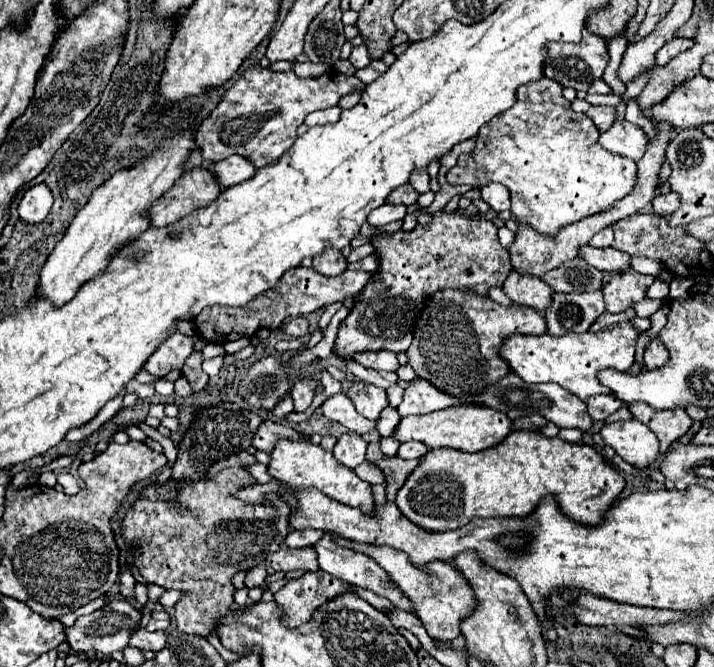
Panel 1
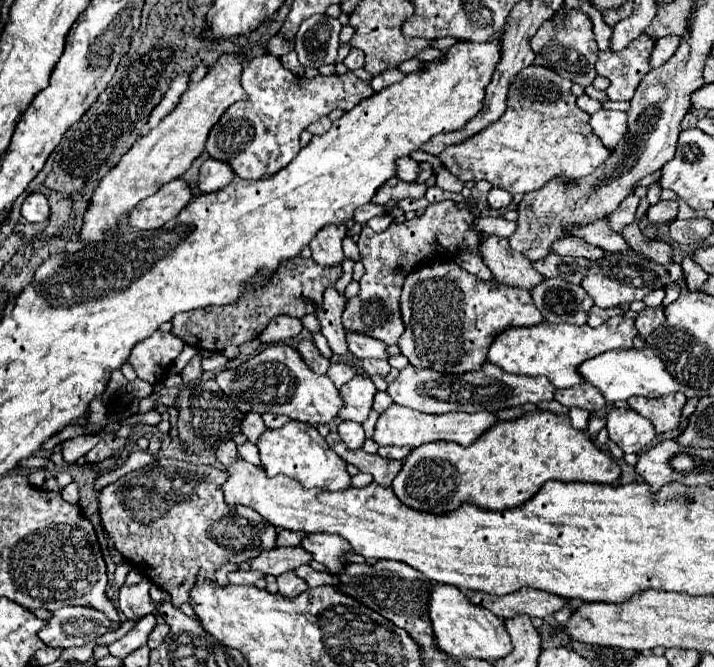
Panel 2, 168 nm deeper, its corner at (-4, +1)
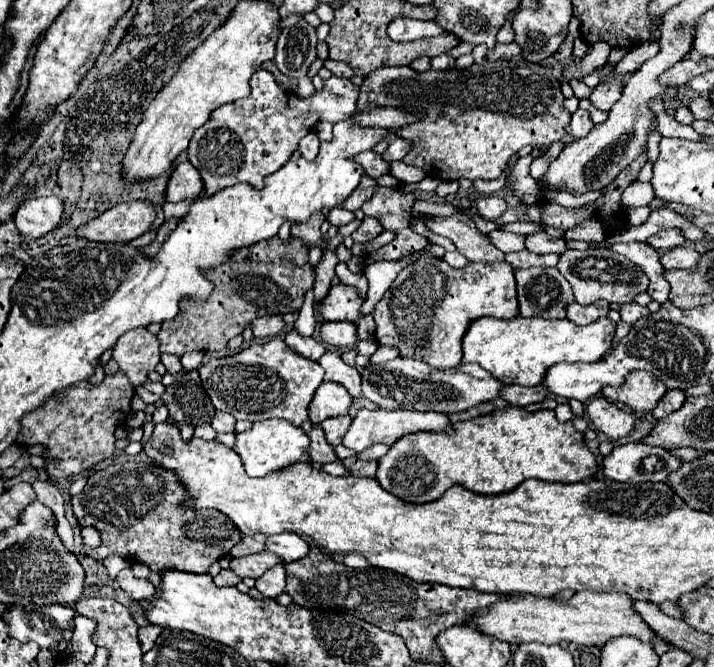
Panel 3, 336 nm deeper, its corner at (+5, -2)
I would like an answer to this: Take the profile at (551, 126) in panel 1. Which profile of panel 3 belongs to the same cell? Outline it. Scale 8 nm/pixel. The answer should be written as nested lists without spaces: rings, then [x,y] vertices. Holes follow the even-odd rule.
[[[513,57],[509,61],[487,61],[473,63],[471,67],[457,69],[449,67],[445,71],[429,69],[425,73],[417,73],[411,67],[381,67],[363,79],[357,111],[367,111],[373,107],[393,107],[403,113],[419,115],[419,121],[397,129],[397,137],[411,141],[411,151],[405,155],[405,163],[423,169],[429,177],[437,177],[443,181],[451,179],[497,179],[507,161],[525,145],[531,147],[549,147],[553,141],[559,141],[565,135],[565,123],[569,123],[569,111],[563,107],[563,95],[559,87],[559,79],[551,73],[551,69],[531,63],[523,57]]]

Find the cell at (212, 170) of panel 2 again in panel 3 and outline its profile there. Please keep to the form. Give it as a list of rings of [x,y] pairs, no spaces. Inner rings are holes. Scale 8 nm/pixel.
[[[189,161],[179,163],[169,177],[165,201],[197,199],[199,195],[201,195],[201,177],[197,175],[197,169]]]

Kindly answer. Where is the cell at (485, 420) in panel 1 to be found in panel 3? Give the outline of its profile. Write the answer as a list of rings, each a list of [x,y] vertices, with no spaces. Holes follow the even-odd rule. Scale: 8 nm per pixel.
[[[359,409],[357,415],[353,417],[353,421],[351,421],[349,431],[343,437],[343,445],[349,447],[349,449],[353,449],[353,451],[363,451],[365,447],[371,447],[375,443],[391,445],[401,435],[407,435],[407,433],[417,433],[417,431],[443,431],[443,429],[447,429],[447,425],[449,425],[447,415],[433,413],[433,411],[421,413],[421,411],[409,411],[409,409],[397,409],[397,411],[385,411],[385,409],[369,411],[369,409]]]

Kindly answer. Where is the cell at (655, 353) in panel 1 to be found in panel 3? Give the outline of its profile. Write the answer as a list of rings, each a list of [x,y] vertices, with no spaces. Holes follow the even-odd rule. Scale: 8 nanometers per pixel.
[[[633,301],[633,303],[625,303],[625,305],[621,305],[619,313],[621,313],[621,319],[623,319],[625,323],[633,325],[637,319],[649,315],[649,309],[647,309],[647,307],[641,307],[641,305],[637,305],[637,303]]]

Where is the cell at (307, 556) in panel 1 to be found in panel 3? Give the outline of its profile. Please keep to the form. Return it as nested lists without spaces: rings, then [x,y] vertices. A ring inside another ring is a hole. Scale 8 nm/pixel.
[[[261,551],[261,553],[255,553],[255,555],[247,555],[247,557],[239,557],[239,559],[231,559],[229,563],[229,569],[239,575],[241,579],[243,577],[261,577],[265,569],[273,567],[281,563],[281,559],[277,559],[275,555],[269,555],[269,551]]]

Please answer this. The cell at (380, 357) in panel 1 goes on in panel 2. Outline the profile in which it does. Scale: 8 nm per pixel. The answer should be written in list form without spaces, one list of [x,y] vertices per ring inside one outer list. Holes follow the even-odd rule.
[[[348,332],[346,340],[348,340],[350,352],[360,360],[364,360],[364,358],[388,360],[390,358],[386,344],[382,344],[378,340],[370,340],[370,336],[356,336],[356,332]]]

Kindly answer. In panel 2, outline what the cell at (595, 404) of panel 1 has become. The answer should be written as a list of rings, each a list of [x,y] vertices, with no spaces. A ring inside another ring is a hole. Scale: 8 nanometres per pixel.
[[[578,384],[578,388],[558,390],[554,400],[564,404],[566,408],[584,408],[592,414],[602,412],[608,404],[608,400],[602,396],[602,392],[598,392],[598,388],[594,388],[592,384]]]

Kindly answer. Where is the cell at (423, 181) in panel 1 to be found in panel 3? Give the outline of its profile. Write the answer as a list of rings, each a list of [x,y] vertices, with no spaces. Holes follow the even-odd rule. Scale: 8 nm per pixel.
[[[363,151],[353,161],[359,163],[363,167],[363,171],[367,175],[371,175],[371,177],[381,177],[381,175],[387,175],[387,171],[389,171],[389,163],[385,159],[381,159],[381,155],[377,155],[373,151]]]

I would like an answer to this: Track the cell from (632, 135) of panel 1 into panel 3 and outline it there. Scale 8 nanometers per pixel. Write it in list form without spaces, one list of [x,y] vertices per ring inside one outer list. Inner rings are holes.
[[[577,109],[577,111],[571,115],[569,125],[565,127],[565,131],[569,131],[569,135],[573,135],[575,139],[585,137],[591,129],[593,129],[593,123],[591,123],[591,119],[589,119],[589,113],[583,111],[583,109]]]

